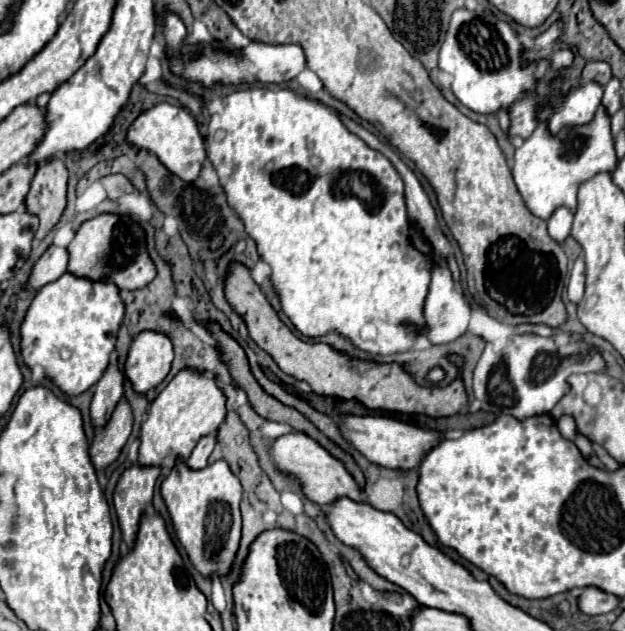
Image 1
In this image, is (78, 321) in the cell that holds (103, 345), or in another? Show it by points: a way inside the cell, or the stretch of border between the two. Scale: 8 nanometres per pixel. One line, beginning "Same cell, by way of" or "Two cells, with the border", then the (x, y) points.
Same cell, by way of (97, 337)

